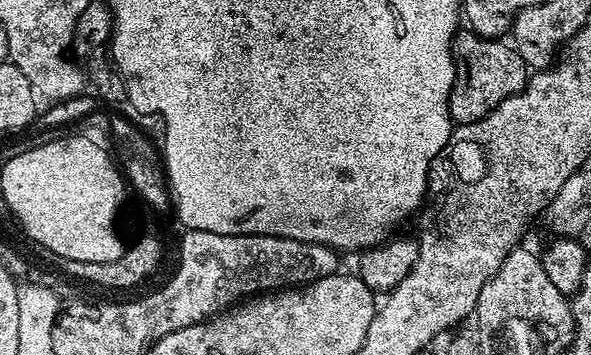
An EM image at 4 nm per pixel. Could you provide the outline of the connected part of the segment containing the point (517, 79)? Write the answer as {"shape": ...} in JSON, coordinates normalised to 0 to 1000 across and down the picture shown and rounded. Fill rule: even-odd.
{"shape":[[[785,79],[765,110],[765,177],[772,186],[768,237],[761,248],[761,327],[772,355],[816,338],[849,282],[870,270],[893,239],[897,192],[876,158],[873,132],[843,107],[817,107]]]}

